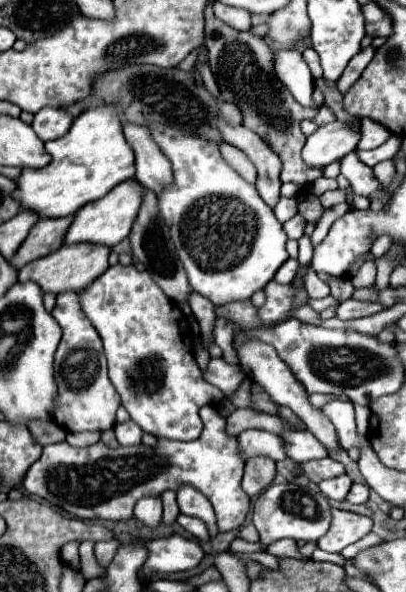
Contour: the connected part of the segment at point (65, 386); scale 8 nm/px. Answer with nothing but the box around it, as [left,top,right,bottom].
[52,293,120,431]

